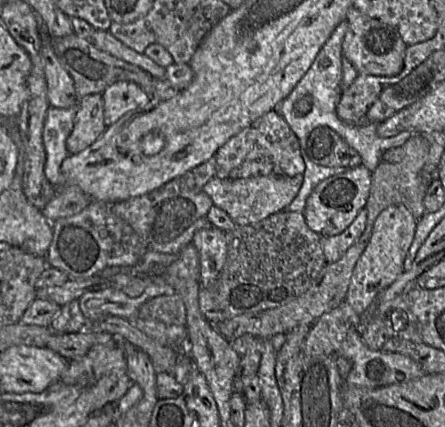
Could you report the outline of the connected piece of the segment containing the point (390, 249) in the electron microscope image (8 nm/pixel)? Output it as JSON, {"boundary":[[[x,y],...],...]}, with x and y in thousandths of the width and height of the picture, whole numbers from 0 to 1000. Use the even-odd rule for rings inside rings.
{"boundary":[[[879,480],[847,508],[827,571],[807,602],[782,672],[778,698],[804,738],[816,738],[852,689],[872,674],[906,637],[908,611],[930,560],[939,515],[903,480]]]}

